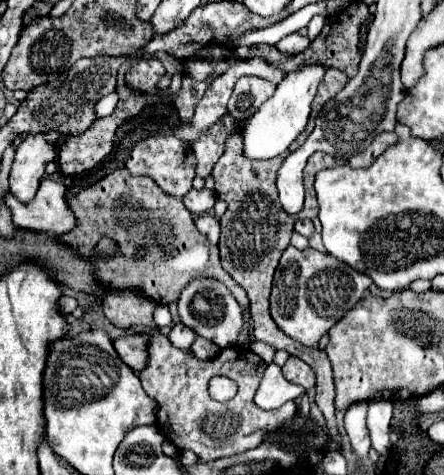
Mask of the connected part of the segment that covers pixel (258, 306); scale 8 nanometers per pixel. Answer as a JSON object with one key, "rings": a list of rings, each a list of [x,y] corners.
{"rings":[[[341,72],[341,76],[324,76],[318,87],[318,91],[311,107],[311,116],[307,123],[306,130],[301,133],[292,147],[289,147],[283,154],[269,160],[245,160],[241,156],[241,136],[233,134],[225,142],[225,154],[219,158],[219,162],[213,168],[213,178],[215,178],[215,192],[221,200],[227,202],[227,212],[221,216],[221,238],[219,238],[219,250],[221,250],[221,262],[225,272],[247,292],[249,304],[251,304],[251,318],[255,322],[255,340],[261,340],[265,344],[271,344],[277,350],[287,350],[291,356],[301,358],[307,362],[313,372],[317,374],[317,406],[325,416],[327,422],[327,434],[329,440],[335,442],[337,446],[341,444],[341,436],[335,424],[335,388],[333,388],[333,376],[331,376],[331,364],[329,358],[323,350],[319,348],[305,348],[303,344],[297,344],[297,340],[285,336],[271,320],[269,316],[269,292],[271,292],[271,282],[275,268],[279,264],[279,258],[283,250],[289,246],[289,238],[293,234],[293,224],[295,216],[285,214],[283,208],[273,206],[273,194],[269,194],[275,185],[277,172],[287,155],[298,149],[304,139],[312,132],[315,126],[315,118],[323,106],[335,97],[347,84],[347,74]]]}

